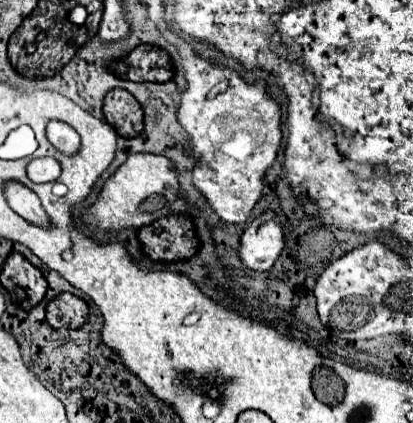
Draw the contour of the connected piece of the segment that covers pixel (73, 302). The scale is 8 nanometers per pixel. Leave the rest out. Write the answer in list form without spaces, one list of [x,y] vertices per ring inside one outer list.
[[[61,293],[47,305],[47,323],[53,329],[79,329],[87,319],[89,305],[71,293]]]

